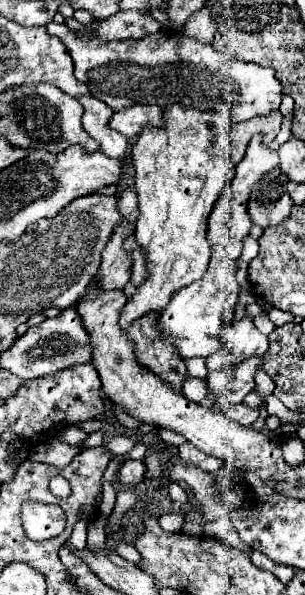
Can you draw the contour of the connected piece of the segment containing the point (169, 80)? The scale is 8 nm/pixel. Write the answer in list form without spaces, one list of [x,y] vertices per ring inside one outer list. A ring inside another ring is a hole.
[[[55,21],[47,23],[47,33],[59,37],[75,63],[75,77],[91,89],[95,99],[107,103],[113,111],[125,109],[125,105],[147,105],[155,103],[159,107],[167,107],[169,103],[181,103],[185,107],[195,107],[201,111],[223,111],[237,123],[249,121],[253,113],[271,113],[281,105],[281,83],[275,79],[275,69],[259,67],[253,63],[243,61],[227,61],[223,53],[219,53],[211,45],[201,45],[187,37],[185,33],[163,35],[161,31],[145,35],[143,39],[127,39],[127,41],[113,41],[105,45],[97,45],[97,41],[81,41],[67,25],[57,25]]]

